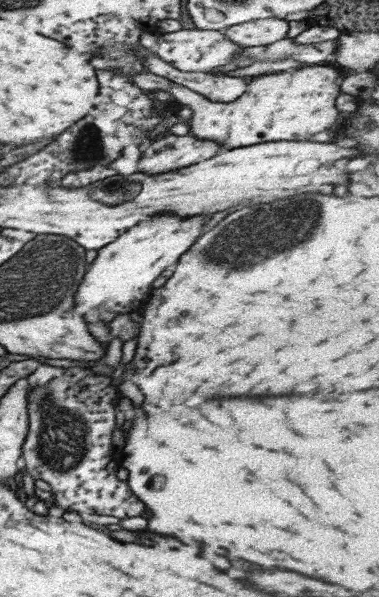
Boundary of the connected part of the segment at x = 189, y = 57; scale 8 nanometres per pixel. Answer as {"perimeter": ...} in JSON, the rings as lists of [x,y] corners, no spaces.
{"perimeter":[[[181,29],[175,32],[158,33],[157,56],[183,72],[213,74],[214,68],[239,60],[242,48],[217,30]]]}

